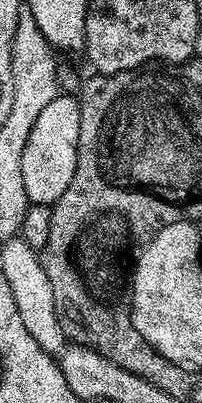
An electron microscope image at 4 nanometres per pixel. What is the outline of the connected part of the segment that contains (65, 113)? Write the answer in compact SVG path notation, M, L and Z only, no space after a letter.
M61 93L50 101L38 115L27 138L22 155L22 181L31 204L52 206L66 191L73 179L77 163L78 133L81 131L81 109L79 100L72 94Z

